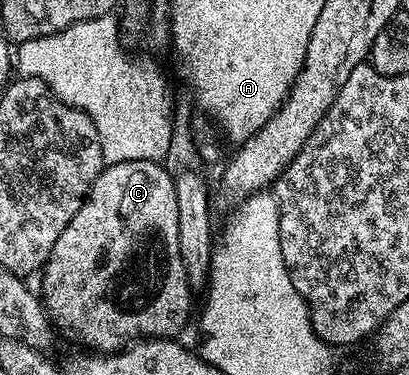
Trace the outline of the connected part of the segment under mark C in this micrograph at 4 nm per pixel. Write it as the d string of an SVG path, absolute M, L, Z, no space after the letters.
M119 161L105 165L98 173L97 180L89 188L89 197L67 221L67 229L59 233L59 241L49 254L43 270L40 272L41 287L39 295L45 304L45 310L49 312L52 322L57 323L65 331L70 331L81 343L86 343L88 350L93 353L112 353L122 350L142 339L172 339L180 336L180 331L184 329L185 322L189 319L189 293L191 286L188 275L183 265L183 257L180 256L179 249L179 212L176 204L176 185L174 176L165 172L161 168L162 164L157 161Z

